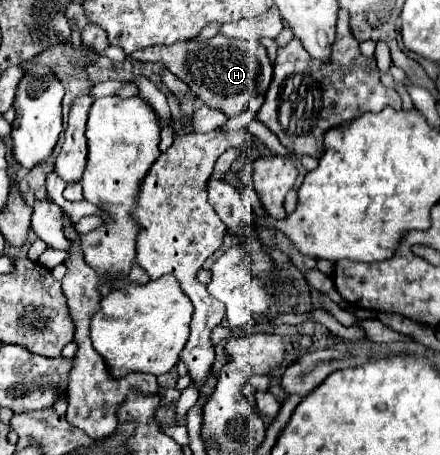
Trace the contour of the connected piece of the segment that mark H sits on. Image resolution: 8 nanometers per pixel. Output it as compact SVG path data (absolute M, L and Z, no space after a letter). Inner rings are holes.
M224 34L200 42L198 36L190 42L176 42L172 46L152 46L132 54L142 62L158 62L168 68L176 78L190 86L190 92L206 106L224 112L226 116L240 114L252 96L252 92L266 92L272 80L272 66L266 48L256 40L236 40Z

